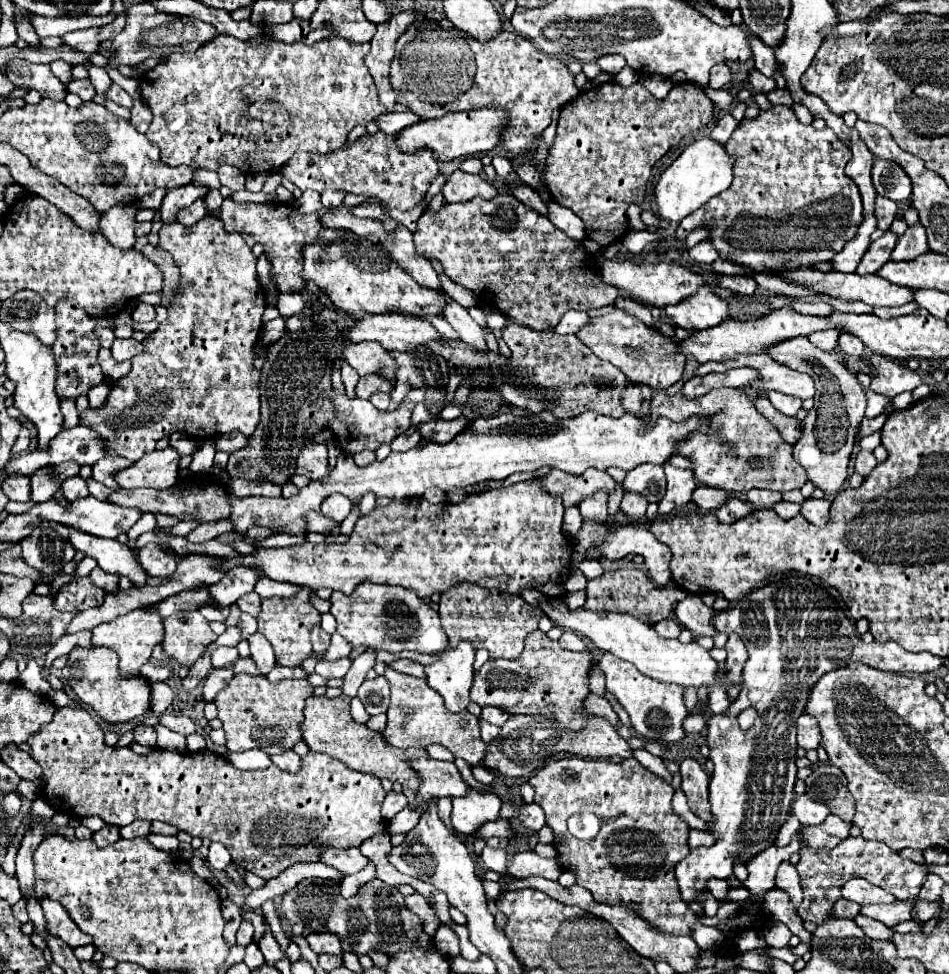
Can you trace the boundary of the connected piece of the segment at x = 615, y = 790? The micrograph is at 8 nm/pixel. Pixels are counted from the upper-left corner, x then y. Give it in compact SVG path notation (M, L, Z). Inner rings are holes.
M567 757L549 761L545 767L529 777L529 785L535 789L535 803L545 811L547 825L555 831L557 859L565 871L577 877L577 885L591 891L591 895L605 905L617 905L633 909L643 921L651 923L655 931L669 935L691 935L691 927L697 923L697 915L679 899L675 883L675 865L689 853L687 833L689 827L677 819L671 809L673 787L659 775L645 769L637 759L625 759L621 763ZM591 811L601 819L601 831L591 841L581 841L567 831L567 819L573 813Z

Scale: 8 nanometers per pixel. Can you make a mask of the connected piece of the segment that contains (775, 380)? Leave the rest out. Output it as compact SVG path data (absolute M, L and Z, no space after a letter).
M743 355L743 359L727 359L727 363L703 363L695 371L697 375L705 375L711 371L727 371L731 367L755 367L761 373L759 383L751 387L757 393L767 393L771 389L795 395L799 399L809 399L815 395L815 381L807 373L799 373L787 365L777 363L769 355Z

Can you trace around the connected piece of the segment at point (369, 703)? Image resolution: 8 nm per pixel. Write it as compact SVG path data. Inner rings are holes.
M375 677L375 679L365 679L363 685L359 687L361 703L365 705L369 715L385 713L389 707L389 683L385 677Z

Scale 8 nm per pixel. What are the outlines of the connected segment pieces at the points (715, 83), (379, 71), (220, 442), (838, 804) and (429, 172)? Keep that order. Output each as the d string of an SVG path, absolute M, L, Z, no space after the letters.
M717 63L711 69L711 87L713 89L723 89L727 83L731 83L731 69L727 63Z
M407 11L403 15L393 15L387 23L377 25L377 33L371 39L371 51L365 57L365 65L369 67L369 73L375 79L379 91L379 101L387 113L393 113L397 105L397 93L389 81L389 65L395 57L395 43L413 21L415 17Z
M233 431L233 433L227 433L227 435L215 437L213 443L215 443L215 449L217 449L217 451L233 453L233 451L243 449L243 447L247 445L247 437L245 437L245 435L239 435L237 431Z
M819 763L817 769L805 779L807 783L807 797L823 803L831 809L833 815L841 817L843 821L851 821L855 815L855 801L847 789L847 779L843 771L835 765Z
M377 131L375 135L365 133L353 145L345 145L327 155L295 153L281 169L281 173L301 191L313 189L321 193L323 189L341 189L347 193L377 197L389 209L399 211L417 207L425 197L431 181L439 175L437 159L431 155L431 151L419 151L419 155L403 155L401 151L395 151L393 135L385 135L383 131Z

